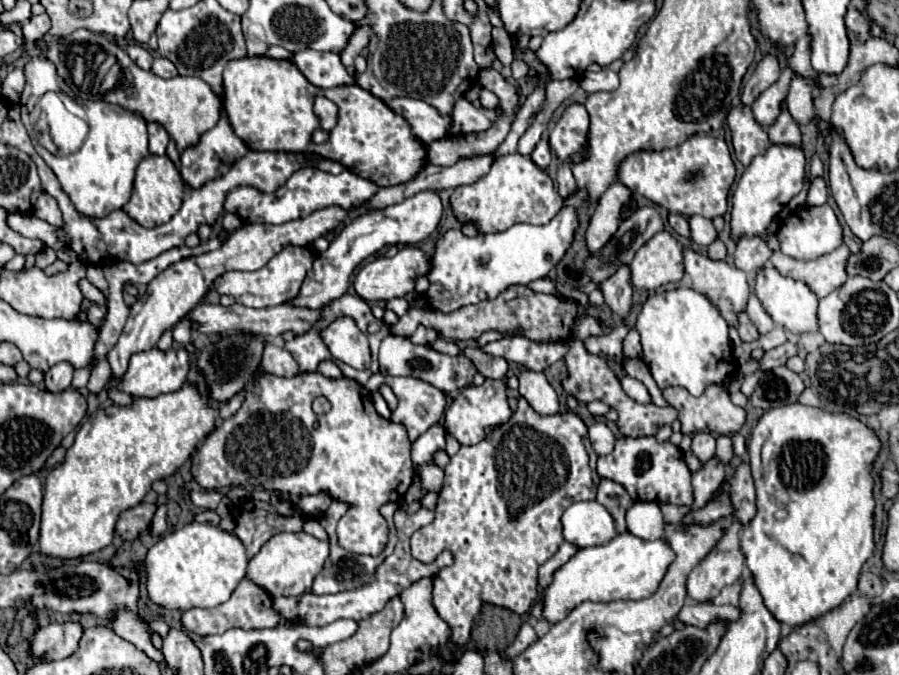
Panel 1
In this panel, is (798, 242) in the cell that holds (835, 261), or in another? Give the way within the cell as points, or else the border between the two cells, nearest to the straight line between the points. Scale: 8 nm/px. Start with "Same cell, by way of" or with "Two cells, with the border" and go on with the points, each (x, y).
Two cells, with the border (779, 242), (780, 250), (786, 256), (805, 261), (815, 260), (820, 256), (824, 256), (824, 254), (829, 254), (843, 243)

